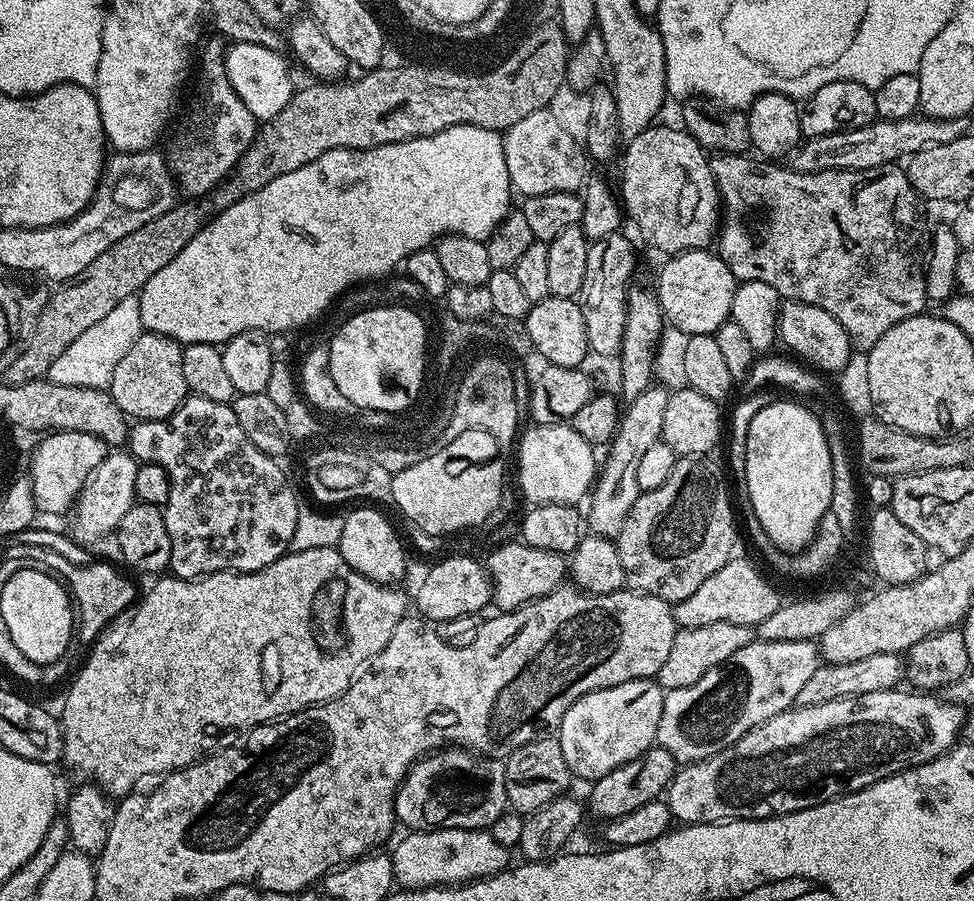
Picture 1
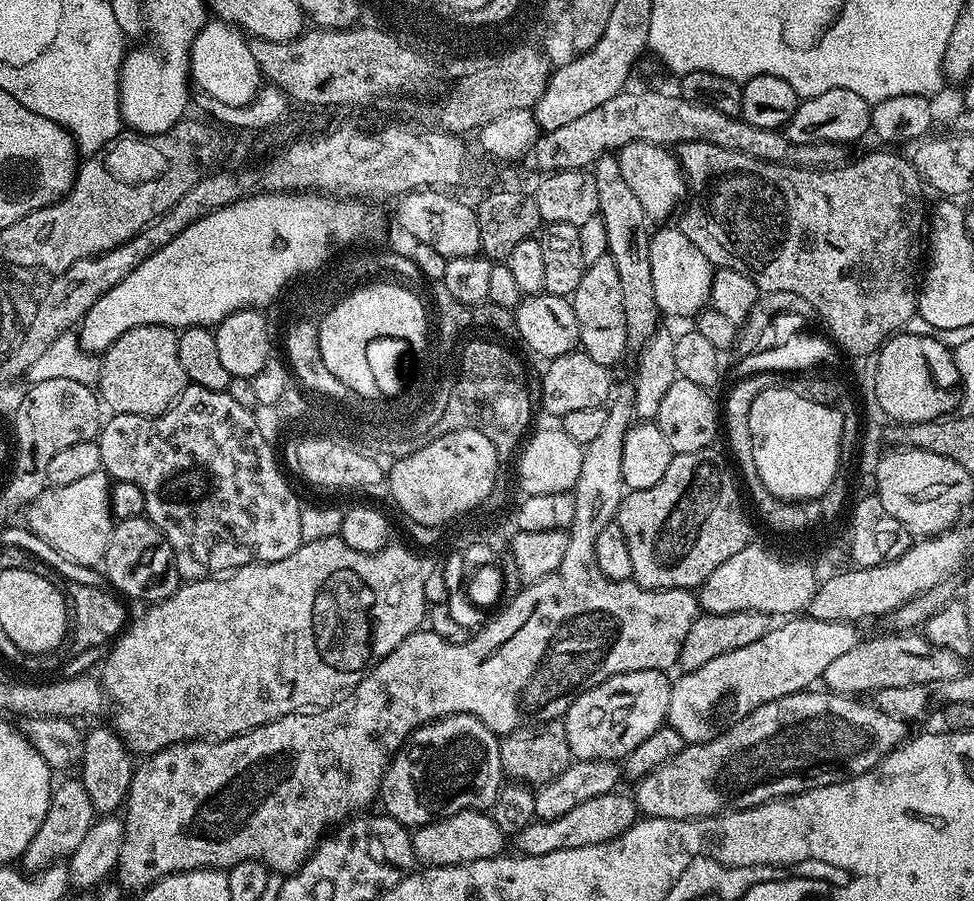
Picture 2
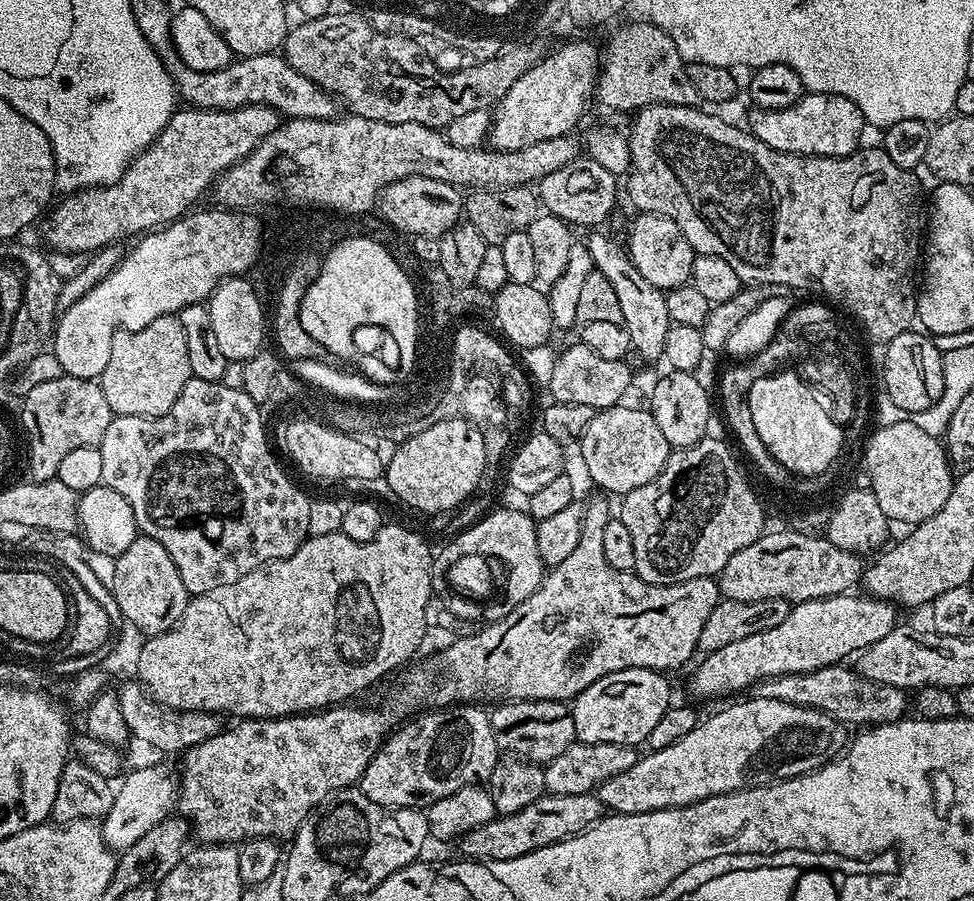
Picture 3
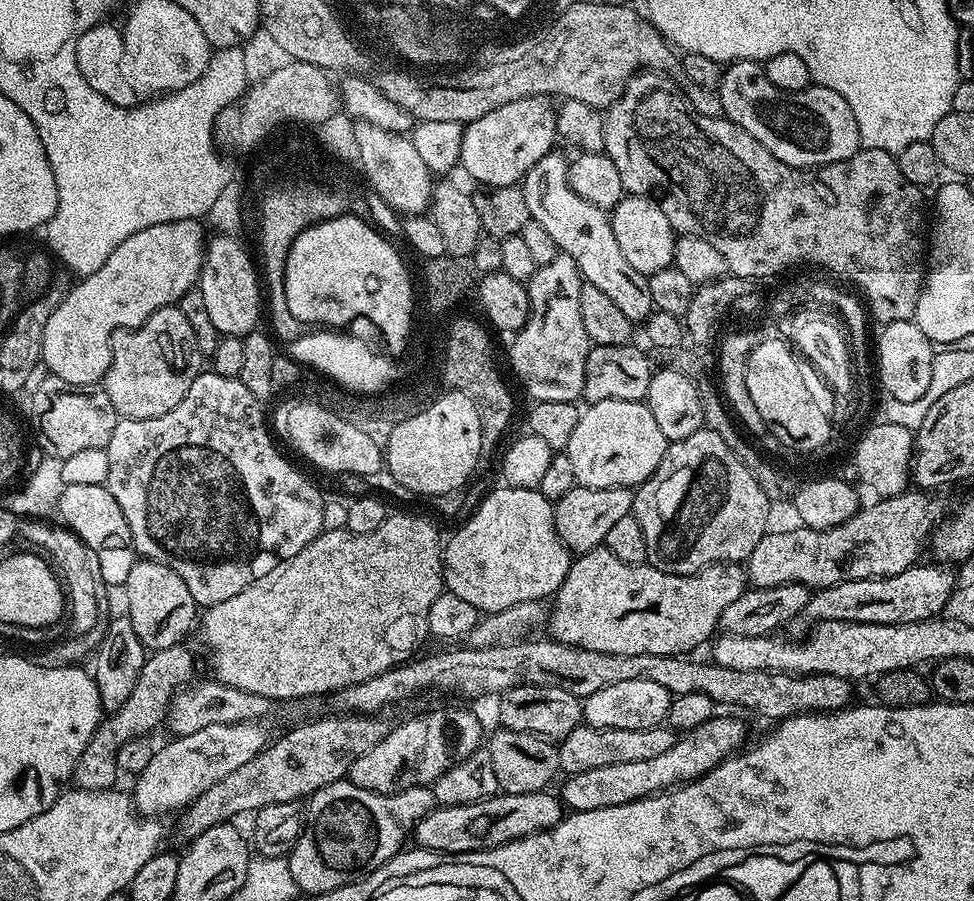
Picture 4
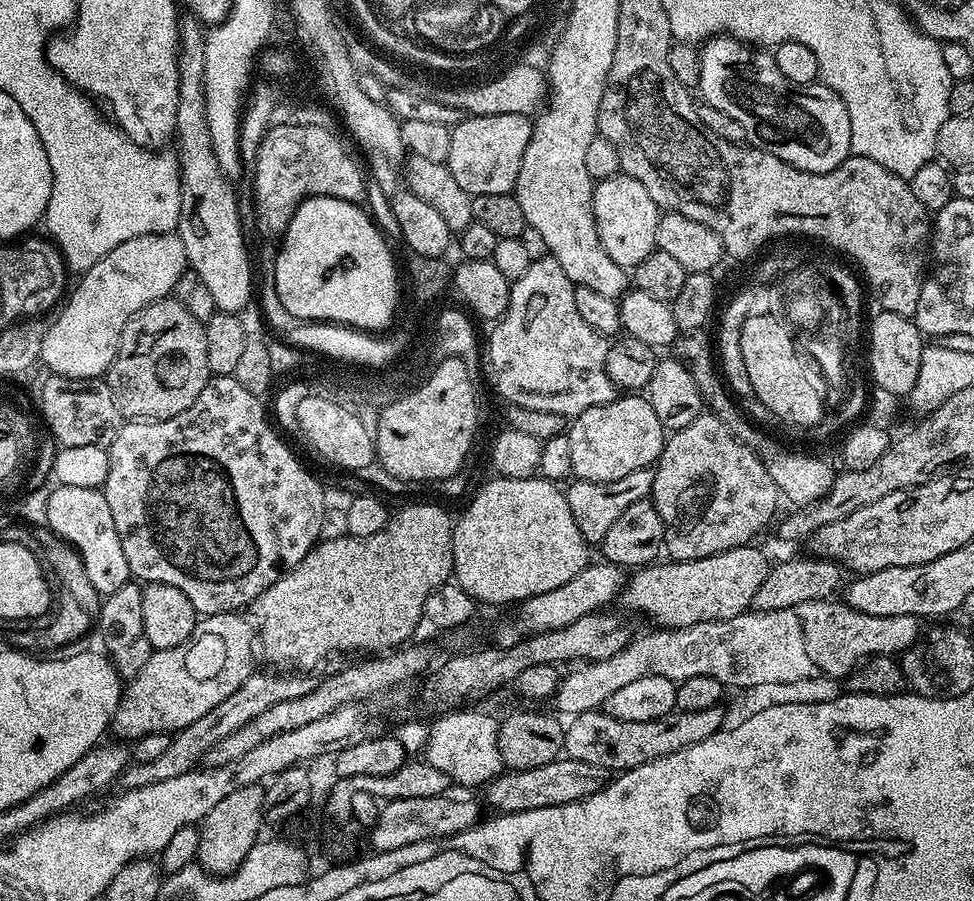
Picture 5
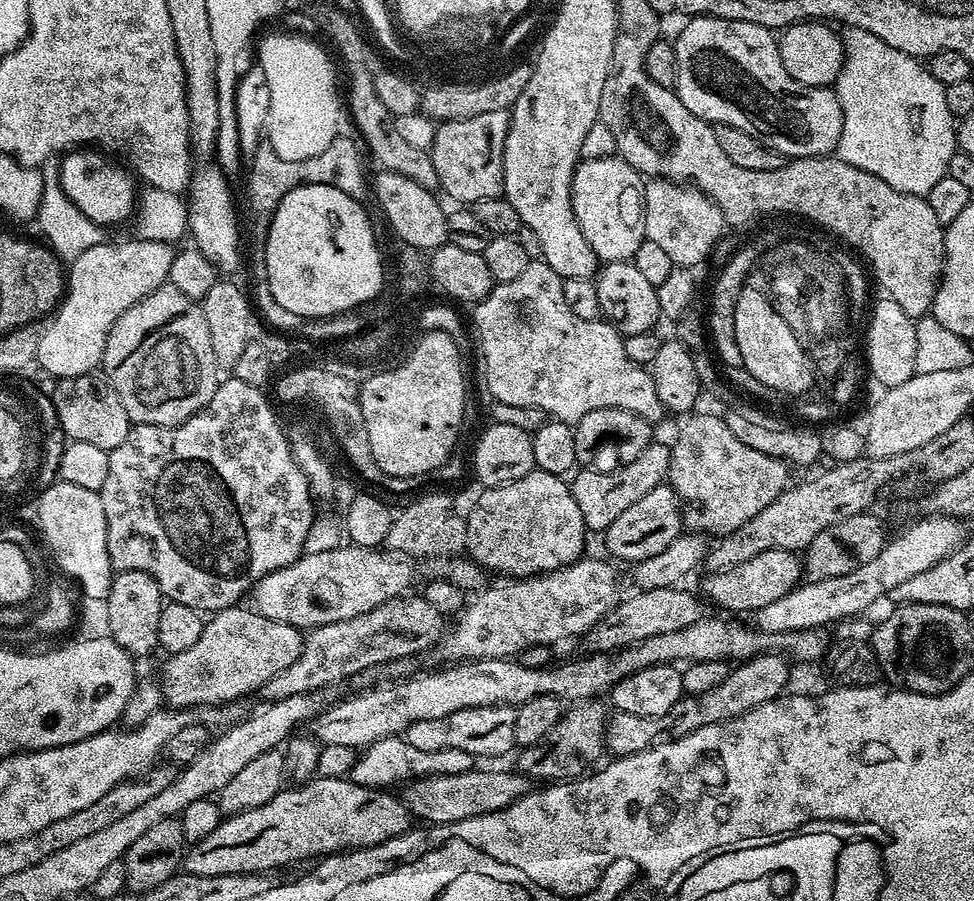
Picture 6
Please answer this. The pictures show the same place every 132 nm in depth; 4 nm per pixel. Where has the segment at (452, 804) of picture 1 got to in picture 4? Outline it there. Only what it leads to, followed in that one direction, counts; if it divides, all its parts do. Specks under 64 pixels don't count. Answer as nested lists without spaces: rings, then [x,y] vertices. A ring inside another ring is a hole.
[[[436,708],[402,721],[397,728],[396,725],[389,727],[386,738],[382,738],[378,746],[366,750],[362,758],[354,761],[346,778],[362,790],[387,796],[414,786],[431,786],[446,770],[481,751],[485,736],[479,718],[470,709]]]

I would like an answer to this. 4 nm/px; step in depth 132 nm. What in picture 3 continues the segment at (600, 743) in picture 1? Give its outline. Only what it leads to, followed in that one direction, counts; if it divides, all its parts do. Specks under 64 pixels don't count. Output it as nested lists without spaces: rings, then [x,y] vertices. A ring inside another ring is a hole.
[[[627,668],[598,678],[571,701],[570,715],[574,722],[576,739],[581,744],[618,742],[643,745],[650,738],[650,730],[666,714],[673,703],[669,677],[649,668]]]

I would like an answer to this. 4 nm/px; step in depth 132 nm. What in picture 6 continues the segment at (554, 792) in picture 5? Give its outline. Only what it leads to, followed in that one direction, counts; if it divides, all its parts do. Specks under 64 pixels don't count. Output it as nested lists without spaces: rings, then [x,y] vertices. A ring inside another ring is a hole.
[[[473,770],[466,774],[442,774],[441,776],[421,776],[405,783],[402,799],[417,821],[425,820],[428,826],[453,824],[466,818],[478,818],[482,814],[511,808],[515,800],[527,796],[530,781],[518,771],[479,772]],[[404,791],[404,792],[403,792]]]

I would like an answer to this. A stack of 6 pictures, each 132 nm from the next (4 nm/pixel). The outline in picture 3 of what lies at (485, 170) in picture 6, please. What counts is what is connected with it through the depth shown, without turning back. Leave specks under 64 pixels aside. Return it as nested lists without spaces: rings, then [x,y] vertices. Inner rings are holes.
[[[572,40],[569,44],[562,45],[557,52],[549,51],[544,60],[536,66],[530,66],[522,78],[506,88],[503,98],[495,105],[490,129],[491,147],[498,152],[513,152],[534,146],[534,142],[546,142],[546,138],[569,135],[573,131],[572,127],[584,116],[584,103],[593,99],[596,81],[600,78],[601,63],[601,49],[595,48],[588,40]]]

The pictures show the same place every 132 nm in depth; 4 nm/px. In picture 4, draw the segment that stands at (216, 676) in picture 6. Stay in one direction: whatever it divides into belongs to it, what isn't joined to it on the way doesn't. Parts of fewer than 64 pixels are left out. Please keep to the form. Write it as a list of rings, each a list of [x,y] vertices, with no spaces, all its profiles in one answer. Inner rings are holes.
[[[179,643],[172,648],[158,649],[145,659],[142,674],[138,674],[138,683],[134,685],[130,698],[126,698],[118,710],[107,713],[94,730],[90,742],[86,742],[86,750],[82,750],[82,758],[78,758],[76,763],[75,787],[84,788],[87,792],[106,792],[117,787],[116,759],[122,744],[128,739],[147,737],[159,724],[161,727],[165,723],[172,696],[193,679],[191,676],[196,660],[191,650],[184,647],[183,643]]]

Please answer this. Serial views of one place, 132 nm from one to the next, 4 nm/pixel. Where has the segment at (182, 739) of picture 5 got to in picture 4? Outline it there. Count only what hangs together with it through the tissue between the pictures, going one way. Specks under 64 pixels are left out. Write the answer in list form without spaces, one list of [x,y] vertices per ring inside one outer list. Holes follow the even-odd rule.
[[[209,678],[205,684],[195,684],[175,692],[172,701],[168,703],[166,728],[172,731],[173,737],[194,734],[197,730],[202,730],[202,726],[222,726],[251,720],[264,722],[269,719],[267,716],[274,715],[278,708],[277,701],[266,698],[262,694],[250,694],[229,684],[221,684],[215,678]]]

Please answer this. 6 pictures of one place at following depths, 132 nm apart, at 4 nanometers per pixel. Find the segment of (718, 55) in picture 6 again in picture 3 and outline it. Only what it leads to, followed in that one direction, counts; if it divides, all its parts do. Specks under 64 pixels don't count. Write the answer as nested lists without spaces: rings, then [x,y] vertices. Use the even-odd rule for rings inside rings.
[[[808,92],[797,104],[782,110],[756,108],[749,114],[746,127],[766,146],[795,156],[849,156],[861,147],[860,135],[866,131],[864,115],[850,98],[825,92]]]

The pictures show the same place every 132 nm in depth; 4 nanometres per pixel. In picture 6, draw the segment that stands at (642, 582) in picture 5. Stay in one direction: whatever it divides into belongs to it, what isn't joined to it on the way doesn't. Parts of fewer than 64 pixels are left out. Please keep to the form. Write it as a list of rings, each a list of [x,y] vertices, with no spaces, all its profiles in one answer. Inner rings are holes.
[[[766,550],[750,558],[750,562],[742,562],[739,566],[721,572],[708,572],[705,577],[699,591],[709,601],[712,599],[718,607],[725,608],[728,611],[725,613],[728,614],[740,614],[736,612],[754,614],[762,606],[770,606],[770,602],[778,602],[778,598],[782,598],[801,583],[802,560],[795,552]]]

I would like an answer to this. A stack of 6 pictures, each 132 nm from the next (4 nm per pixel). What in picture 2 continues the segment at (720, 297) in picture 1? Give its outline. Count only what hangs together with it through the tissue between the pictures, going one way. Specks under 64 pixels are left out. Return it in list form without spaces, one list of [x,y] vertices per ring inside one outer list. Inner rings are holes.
[[[660,226],[660,228],[651,233],[648,245],[650,246],[650,271],[654,277],[654,302],[656,307],[660,309],[665,317],[668,316],[689,316],[695,317],[704,311],[706,305],[712,299],[712,273],[714,265],[708,261],[706,254],[702,254],[702,250],[698,250],[698,246],[694,246],[694,242],[690,242],[690,238],[686,238],[686,234],[678,226],[672,228],[664,228],[668,226]]]

